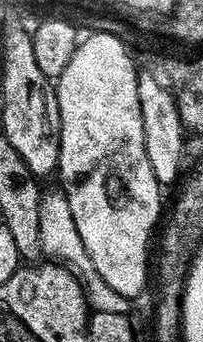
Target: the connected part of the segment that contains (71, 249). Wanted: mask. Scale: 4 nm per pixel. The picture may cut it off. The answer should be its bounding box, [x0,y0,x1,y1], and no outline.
[40,192,131,314]

